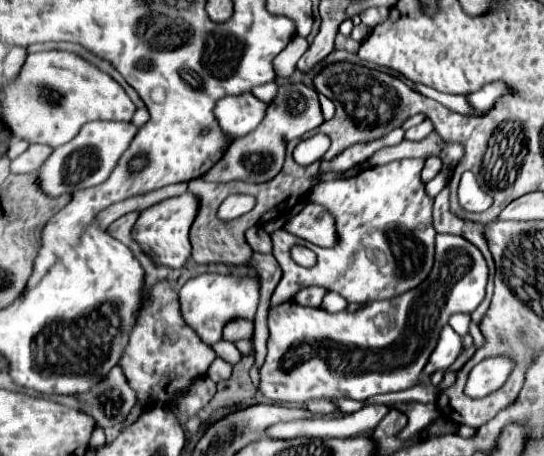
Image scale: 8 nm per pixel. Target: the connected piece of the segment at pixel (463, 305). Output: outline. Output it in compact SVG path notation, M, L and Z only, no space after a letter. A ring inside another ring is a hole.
M437 235L435 237L435 265L433 265L429 277L421 285L417 285L413 291L405 291L405 293L401 293L393 299L387 299L387 301L373 301L367 305L347 305L347 309L338 313L329 313L323 311L322 308L297 305L295 301L281 303L281 305L269 309L267 357L265 357L263 367L259 369L259 393L271 401L277 401L277 403L305 403L309 399L369 399L379 393L393 393L393 391L409 389L421 381L421 371L423 371L429 355L433 353L439 333L447 325L449 317L455 313L473 313L477 309L477 305L485 299L485 285L487 285L487 263L485 263L481 251L459 235Z

